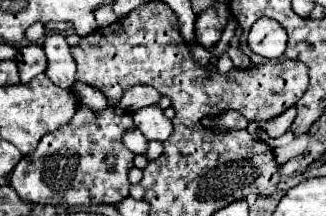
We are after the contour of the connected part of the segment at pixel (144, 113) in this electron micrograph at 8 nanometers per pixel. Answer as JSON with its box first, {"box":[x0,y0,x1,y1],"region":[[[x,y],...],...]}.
{"box":[133,105,173,141],"region":[[[157,105],[141,107],[139,111],[135,111],[133,123],[149,141],[165,141],[173,131],[171,121],[163,115],[163,109],[159,109]]]}

